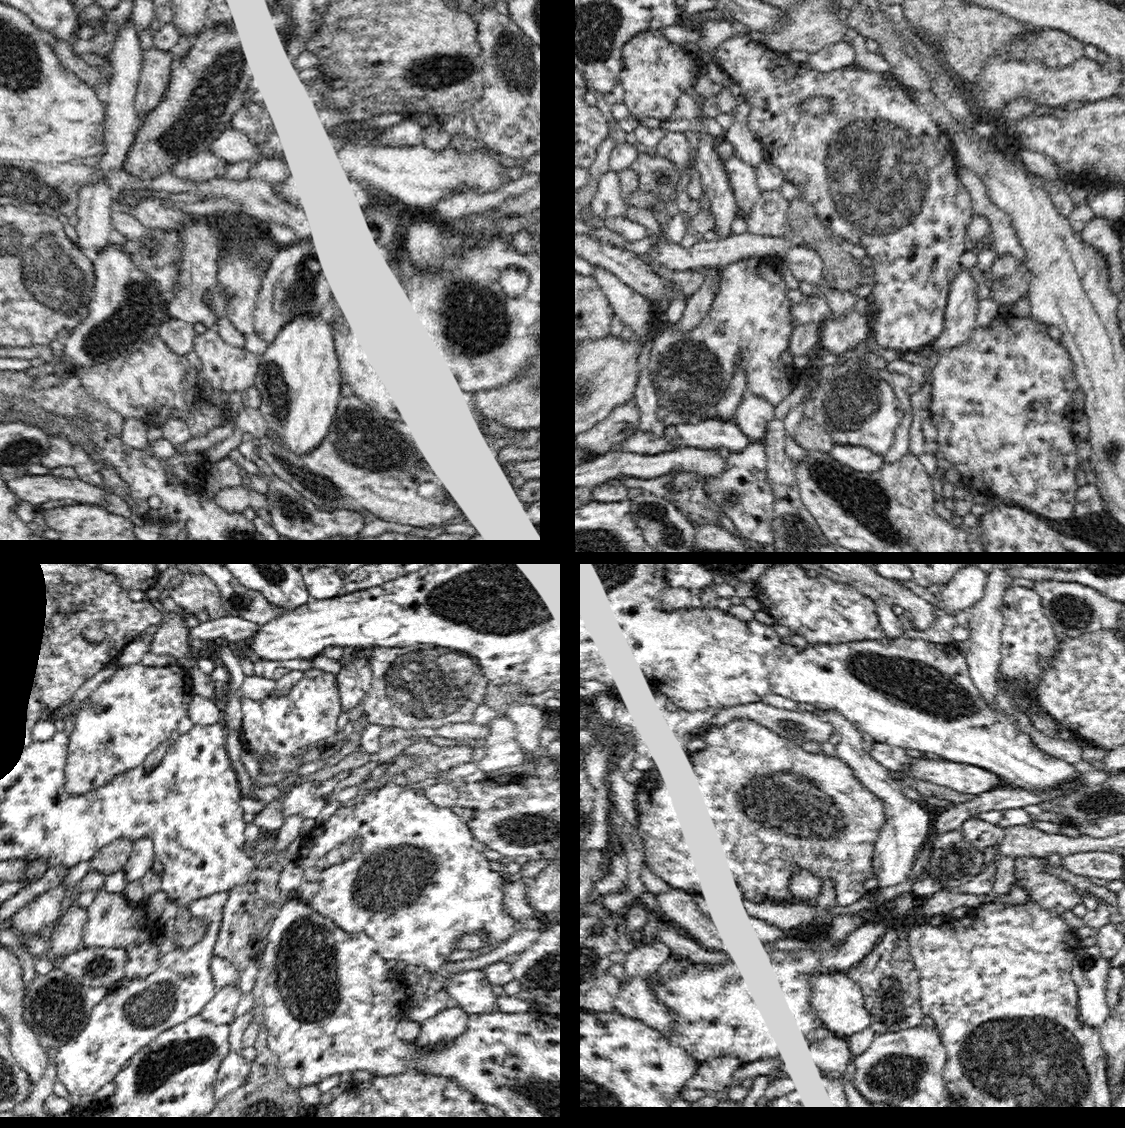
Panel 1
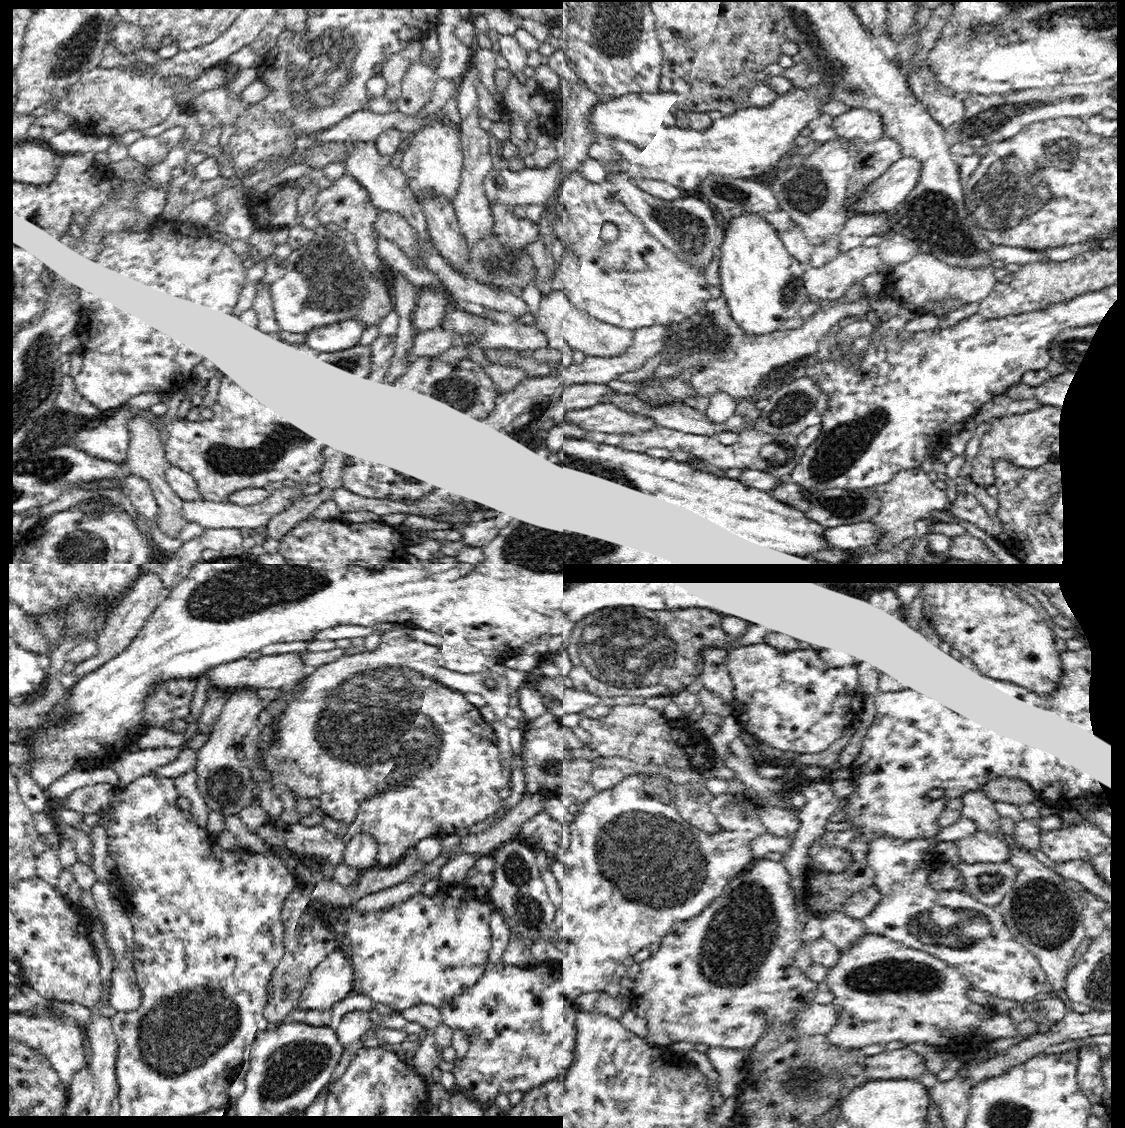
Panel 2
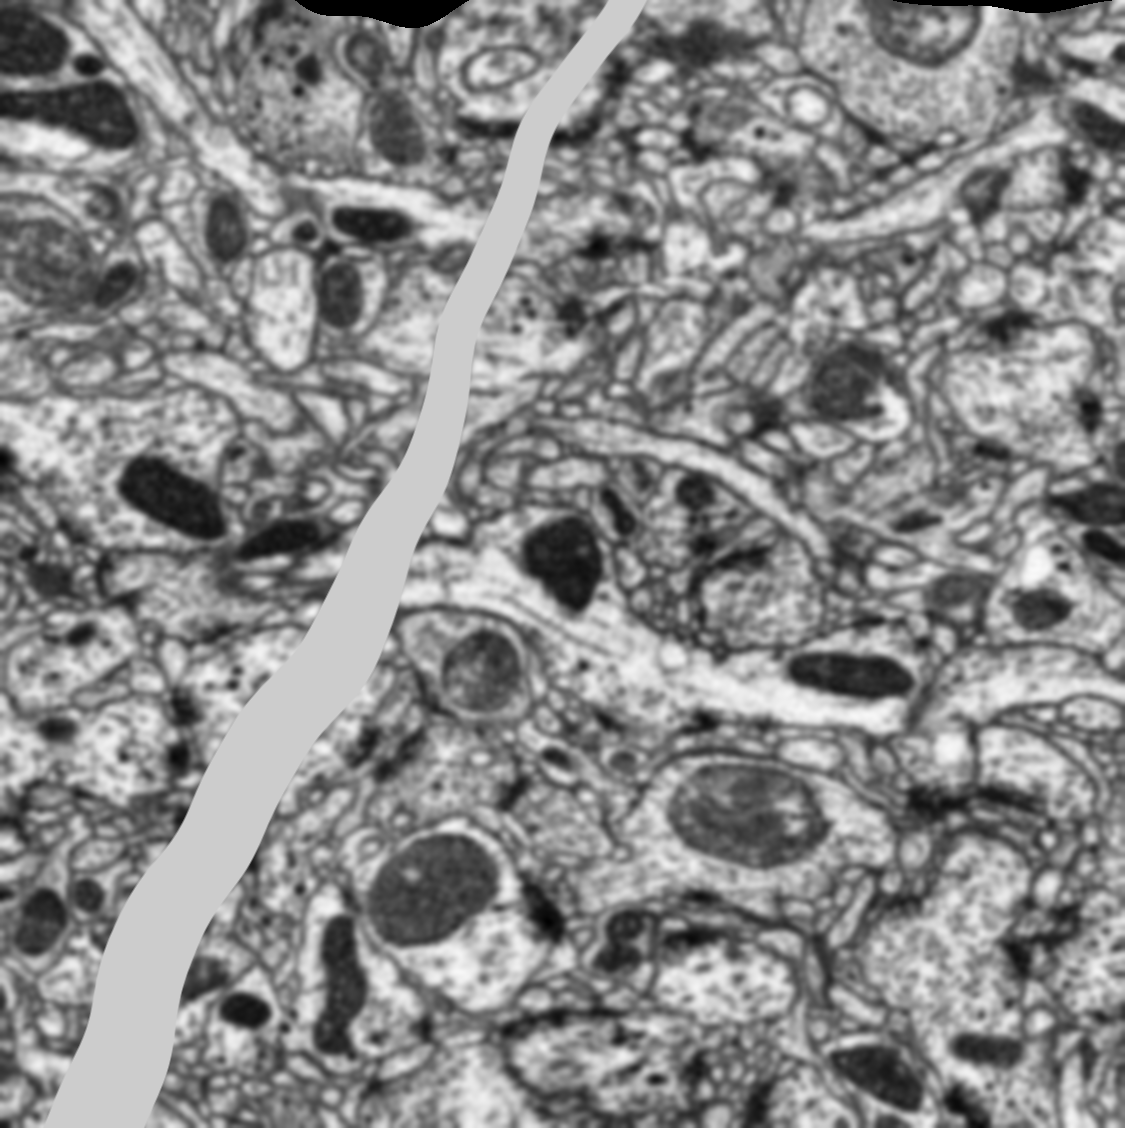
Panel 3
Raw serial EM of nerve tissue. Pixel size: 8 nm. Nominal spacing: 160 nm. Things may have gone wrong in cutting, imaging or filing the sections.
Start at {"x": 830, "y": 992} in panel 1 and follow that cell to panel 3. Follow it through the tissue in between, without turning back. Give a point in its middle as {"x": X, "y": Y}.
{"x": 869, "y": 1015}

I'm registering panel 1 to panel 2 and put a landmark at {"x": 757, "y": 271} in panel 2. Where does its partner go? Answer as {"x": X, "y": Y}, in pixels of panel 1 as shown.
{"x": 302, "y": 351}

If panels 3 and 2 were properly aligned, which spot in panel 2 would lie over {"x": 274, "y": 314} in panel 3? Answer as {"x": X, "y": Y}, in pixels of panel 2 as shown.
{"x": 765, "y": 264}

